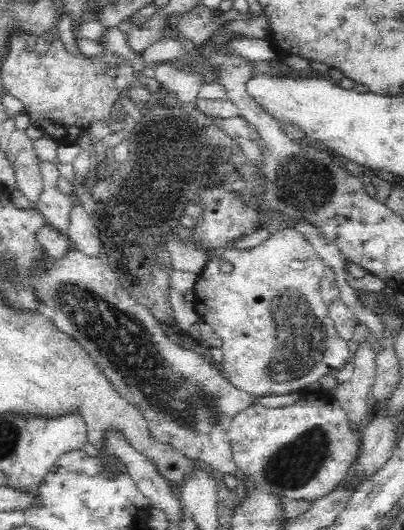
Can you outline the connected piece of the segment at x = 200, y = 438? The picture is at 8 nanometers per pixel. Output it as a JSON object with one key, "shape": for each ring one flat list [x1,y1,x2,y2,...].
{"shape":[[103,239,101,244,99,252,93,256,87,256,72,247,64,259,55,261,49,257,52,267,34,273,33,283,38,287,38,297,46,307,54,309,48,313,54,324,72,336,90,354,104,376,111,382,113,389,138,409,147,423,150,436,156,442,169,444,191,461,198,459,210,465,216,473,234,475,247,492,258,489,258,484,248,474,238,469,227,435,227,429,233,418,255,405,257,396,237,389,211,357,201,356,198,352,172,342,151,311,122,287,116,272,108,263]]}

